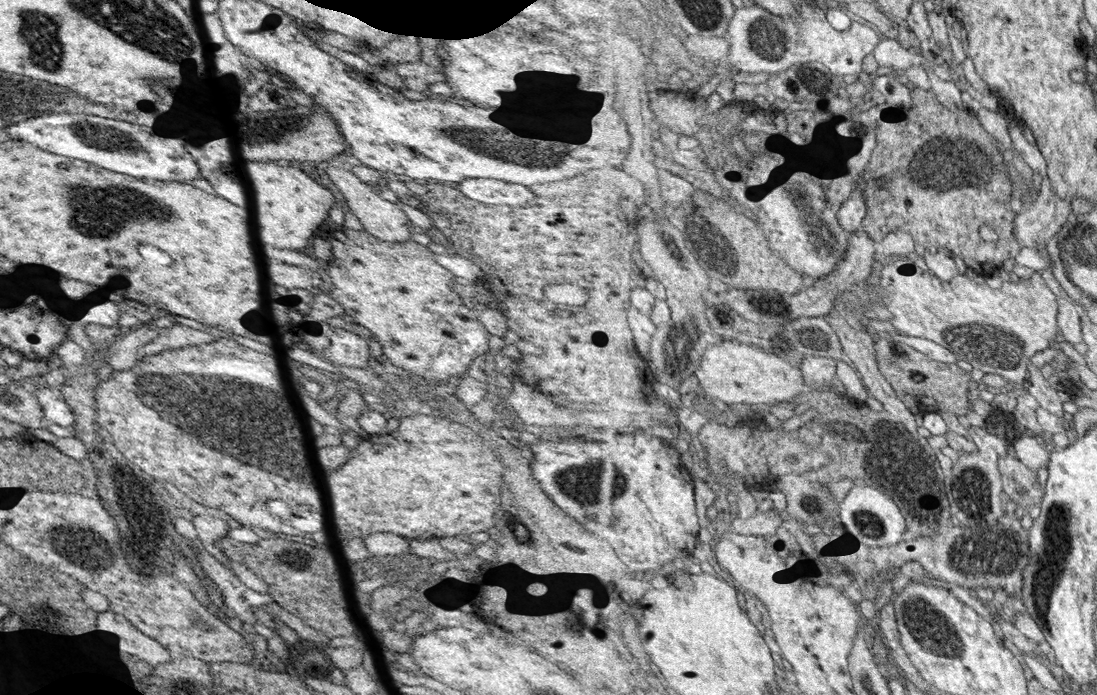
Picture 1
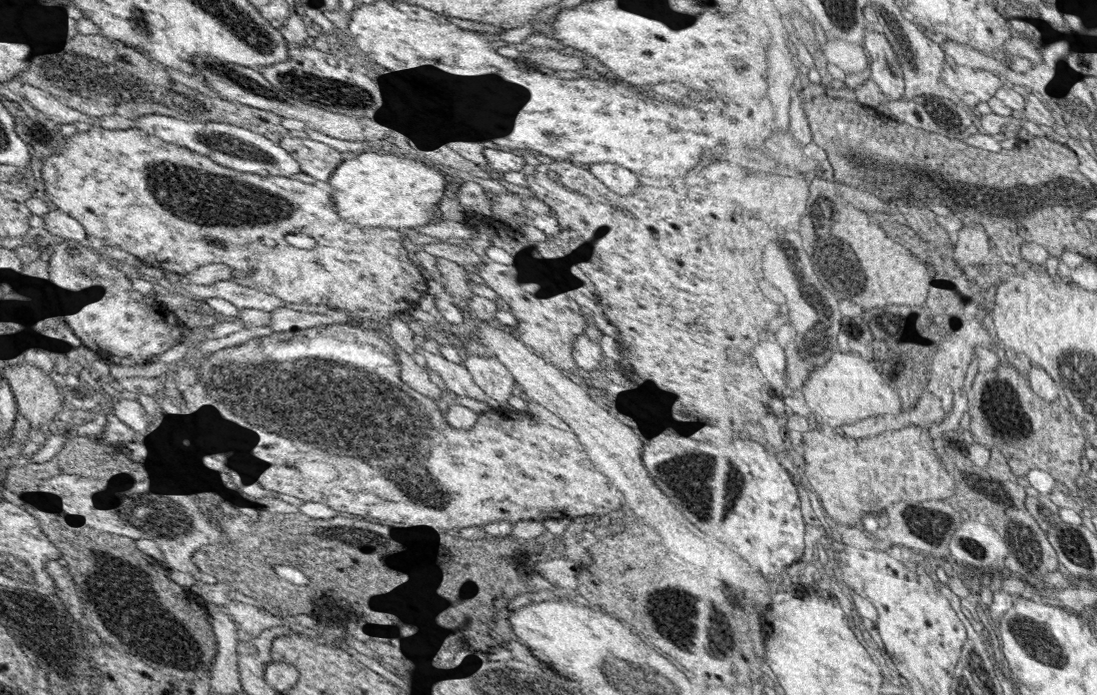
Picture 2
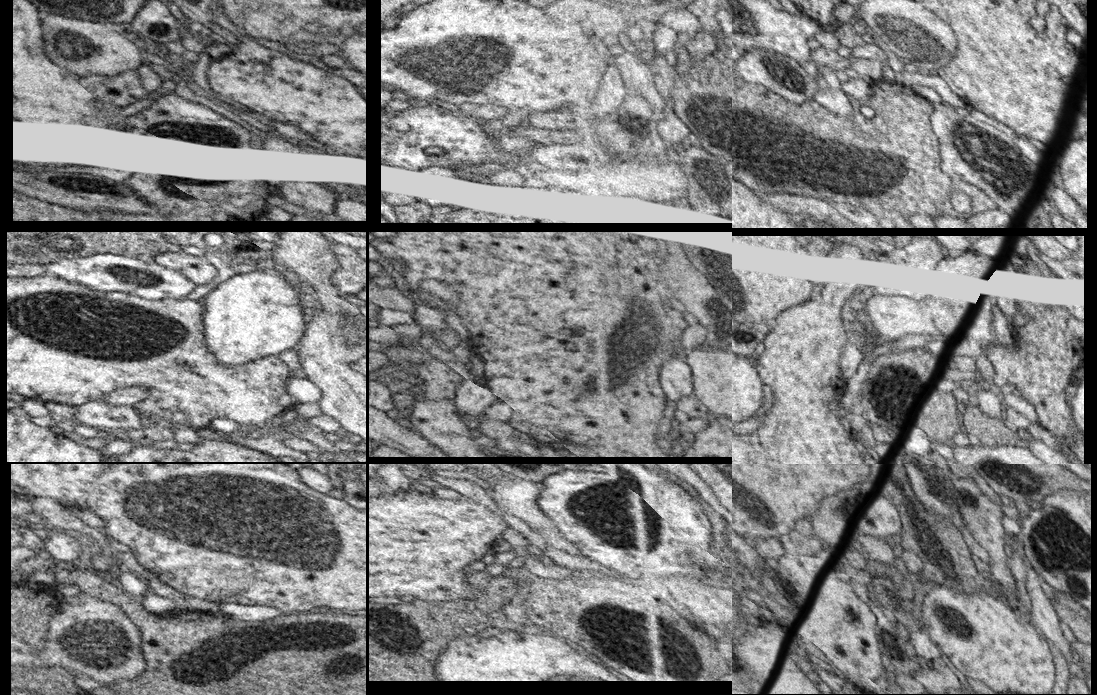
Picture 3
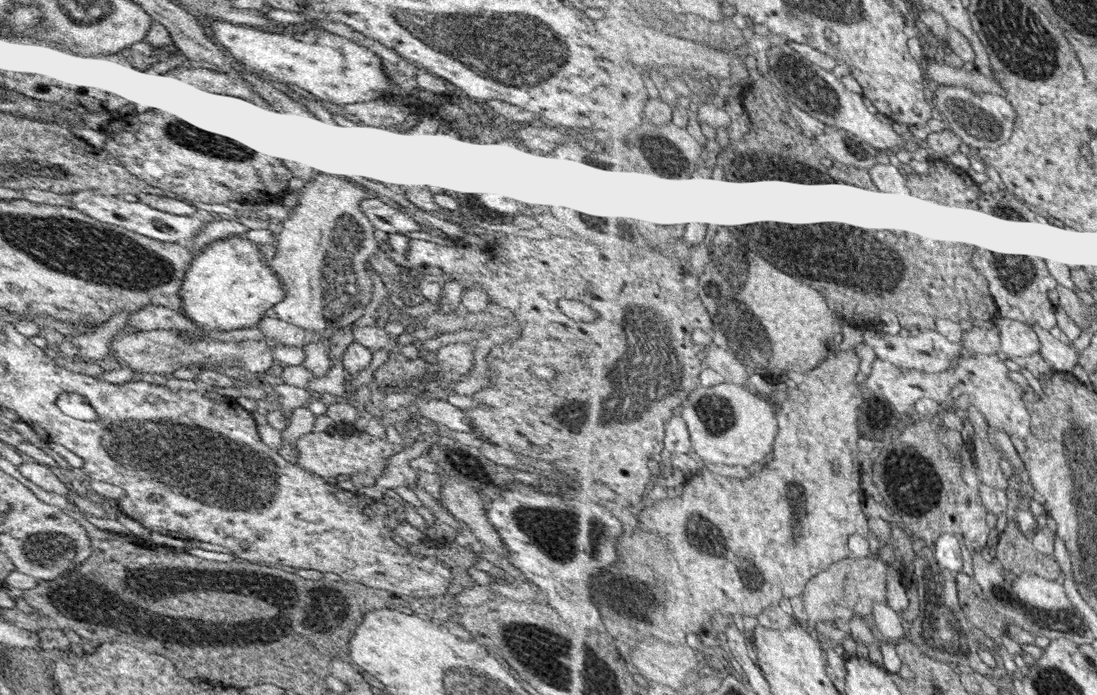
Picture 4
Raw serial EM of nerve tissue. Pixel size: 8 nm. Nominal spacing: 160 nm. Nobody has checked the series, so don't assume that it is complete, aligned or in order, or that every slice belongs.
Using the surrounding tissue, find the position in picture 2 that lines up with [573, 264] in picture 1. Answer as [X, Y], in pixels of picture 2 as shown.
[687, 282]

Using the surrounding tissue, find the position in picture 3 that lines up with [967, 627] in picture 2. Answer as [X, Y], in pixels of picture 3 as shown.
[872, 611]

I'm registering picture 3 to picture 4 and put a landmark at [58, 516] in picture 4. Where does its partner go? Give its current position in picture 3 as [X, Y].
[92, 597]

